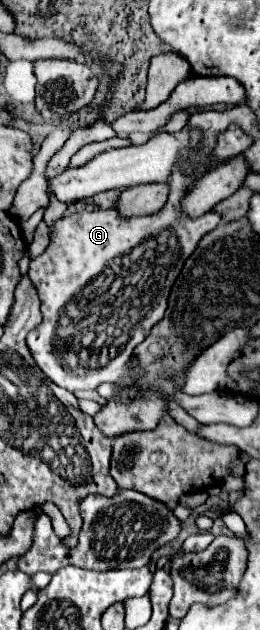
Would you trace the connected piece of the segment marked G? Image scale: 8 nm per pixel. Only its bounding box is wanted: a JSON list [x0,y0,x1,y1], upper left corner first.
[26,169,220,393]

